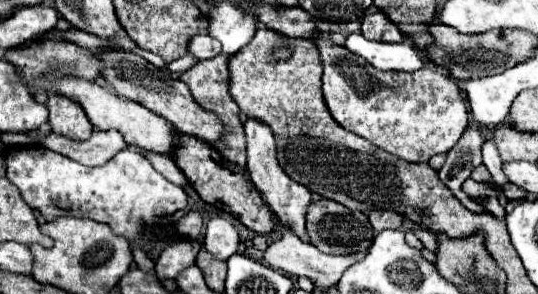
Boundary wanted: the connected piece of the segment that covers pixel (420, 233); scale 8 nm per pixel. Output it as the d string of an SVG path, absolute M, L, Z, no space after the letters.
M412 230L412 232L420 238L420 242L424 244L424 248L428 248L428 250L436 252L434 242L438 242L438 238L436 238L436 234L434 234L434 232L428 232L428 230Z

